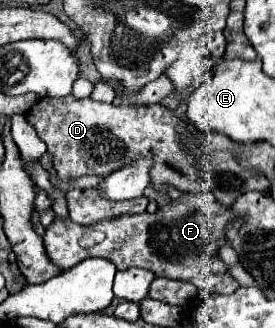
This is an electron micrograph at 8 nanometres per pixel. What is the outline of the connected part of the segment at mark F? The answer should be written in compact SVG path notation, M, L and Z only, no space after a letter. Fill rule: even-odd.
M183 193L177 201L159 207L155 213L145 211L135 215L121 215L97 221L93 225L77 225L71 221L71 217L67 219L55 217L55 221L45 229L43 241L51 261L65 271L89 257L103 257L111 261L119 271L125 271L129 267L141 267L153 271L157 277L179 279L179 281L205 281L211 275L211 259L217 259L219 249L227 245L225 231L237 217L239 215L229 211L229 207L219 205L213 193Z

